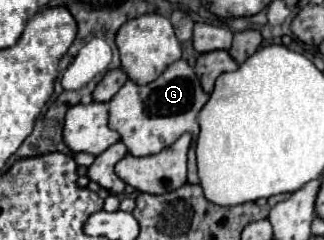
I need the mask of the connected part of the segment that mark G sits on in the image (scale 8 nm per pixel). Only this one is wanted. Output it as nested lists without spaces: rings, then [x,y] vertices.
[[[187,60],[173,62],[157,80],[141,86],[133,80],[109,100],[109,128],[121,134],[121,142],[127,146],[131,156],[143,158],[161,152],[171,146],[185,132],[199,132],[197,114],[209,100],[209,94],[203,92],[201,82],[195,70]]]

